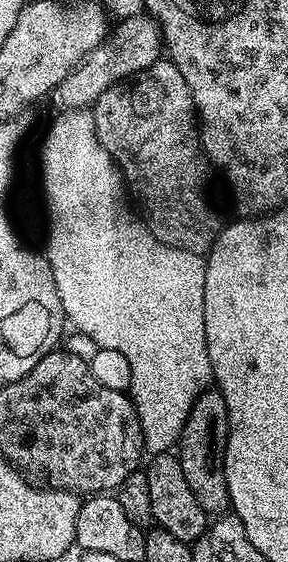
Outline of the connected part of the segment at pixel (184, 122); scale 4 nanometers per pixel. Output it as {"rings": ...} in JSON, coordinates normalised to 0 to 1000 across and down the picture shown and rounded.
{"rings":[[[545,109],[503,132],[483,135],[479,148],[486,162],[392,158],[354,165],[354,173],[340,173],[319,185],[313,203],[333,224],[333,242],[417,299],[434,327],[455,335],[455,352],[479,368],[486,359],[483,374],[507,384],[514,406],[535,422],[594,440],[646,443],[698,457],[719,456],[785,397],[764,391],[750,361],[736,356],[736,333],[722,327],[729,285],[694,260],[688,206],[667,185],[660,151],[646,151],[646,137],[632,137],[632,130],[618,130],[590,109]]]}

